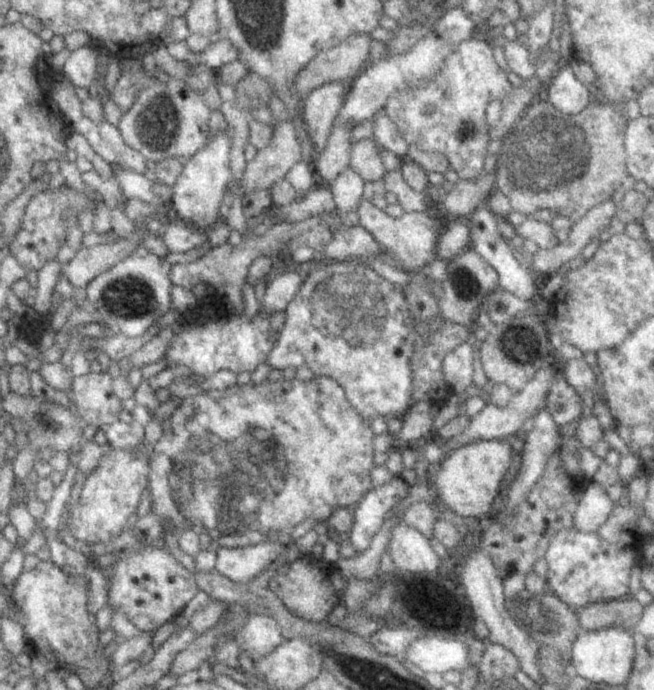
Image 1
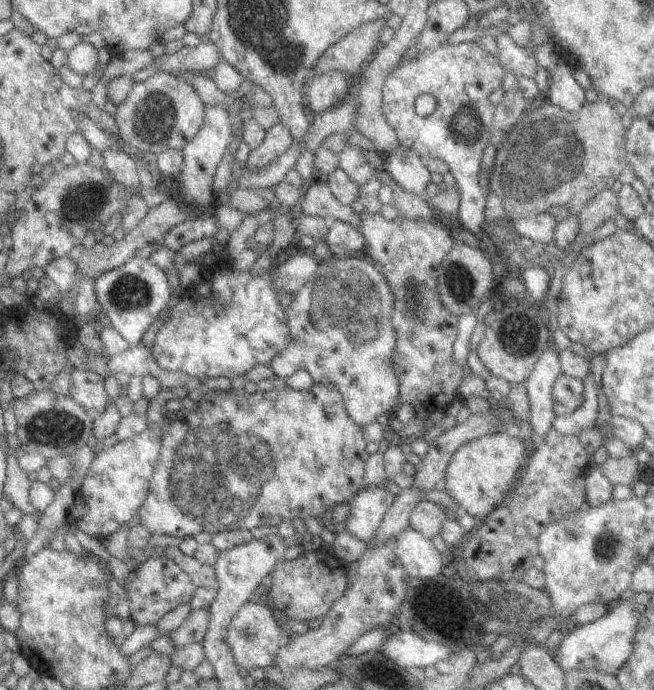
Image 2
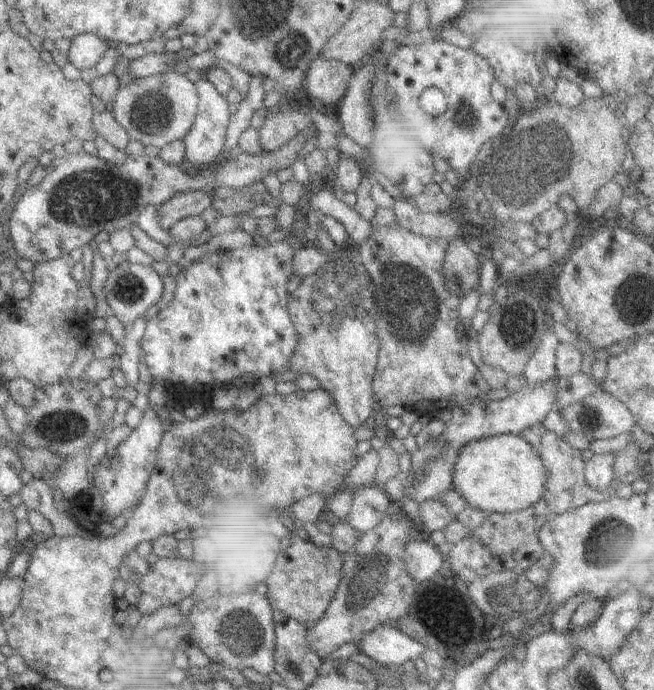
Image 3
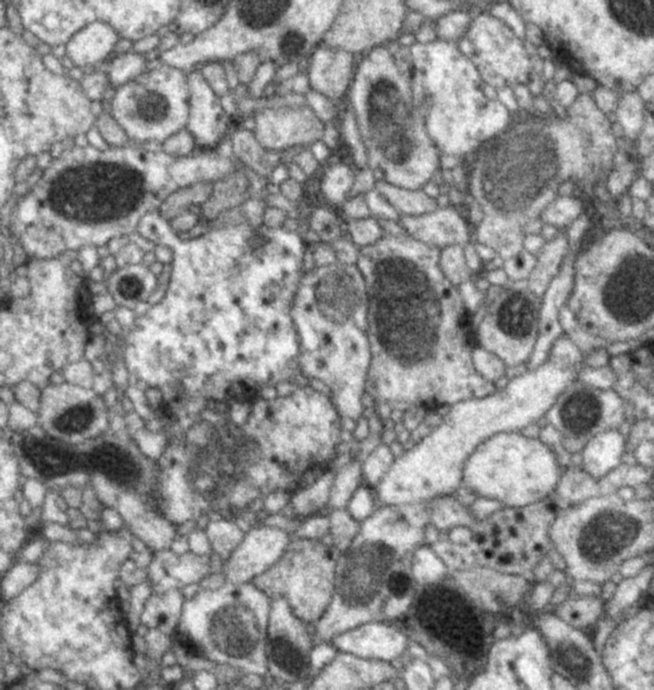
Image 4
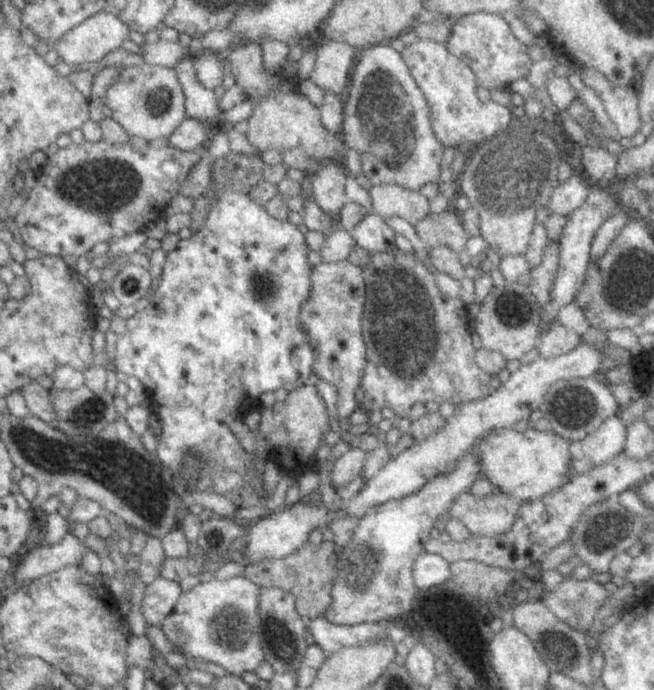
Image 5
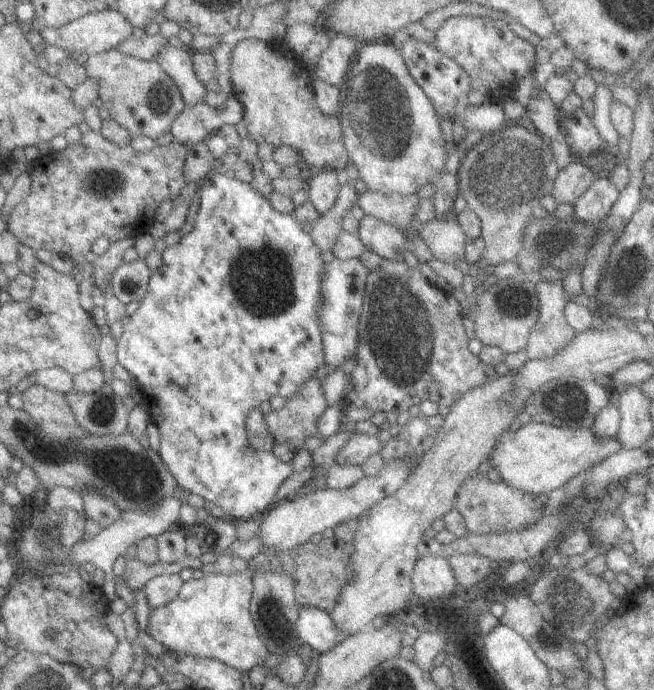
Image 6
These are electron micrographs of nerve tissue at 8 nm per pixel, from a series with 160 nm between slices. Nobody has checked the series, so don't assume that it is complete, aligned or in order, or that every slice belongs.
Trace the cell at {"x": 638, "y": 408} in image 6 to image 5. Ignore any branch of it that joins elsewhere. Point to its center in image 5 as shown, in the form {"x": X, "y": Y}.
{"x": 639, "y": 441}

